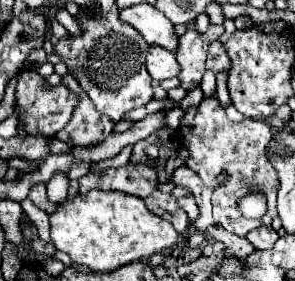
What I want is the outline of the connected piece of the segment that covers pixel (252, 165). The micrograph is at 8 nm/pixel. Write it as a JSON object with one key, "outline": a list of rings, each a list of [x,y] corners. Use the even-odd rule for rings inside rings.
{"outline":[[[205,98],[195,114],[193,126],[183,126],[181,128],[181,140],[183,146],[189,150],[187,166],[199,174],[205,186],[213,186],[213,214],[217,224],[221,224],[227,232],[245,236],[249,230],[259,228],[259,226],[269,226],[271,220],[277,216],[275,200],[277,200],[277,188],[279,188],[279,178],[275,176],[275,170],[271,168],[271,162],[267,160],[267,144],[273,138],[271,126],[261,120],[243,120],[243,122],[233,122],[225,116],[225,110],[217,98]],[[227,174],[229,178],[225,184],[217,182],[217,176]],[[249,192],[261,192],[267,198],[267,212],[263,218],[249,220],[241,214],[237,202],[249,194]]]}

